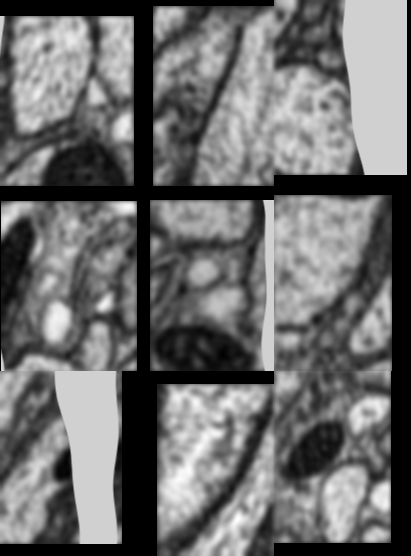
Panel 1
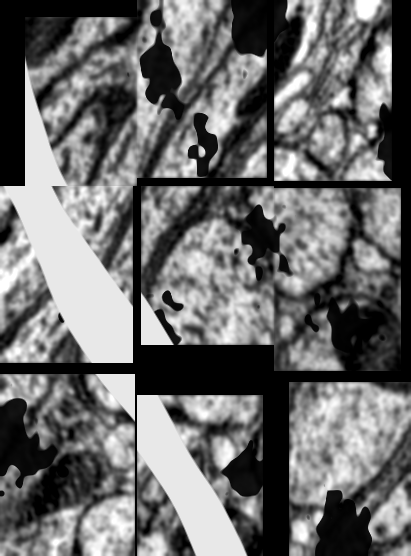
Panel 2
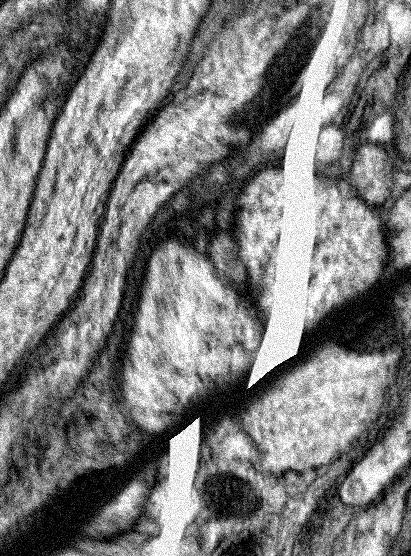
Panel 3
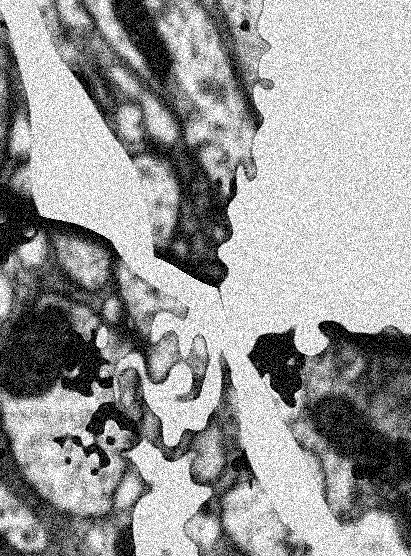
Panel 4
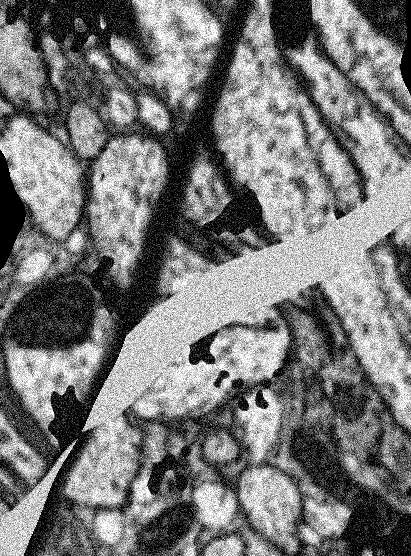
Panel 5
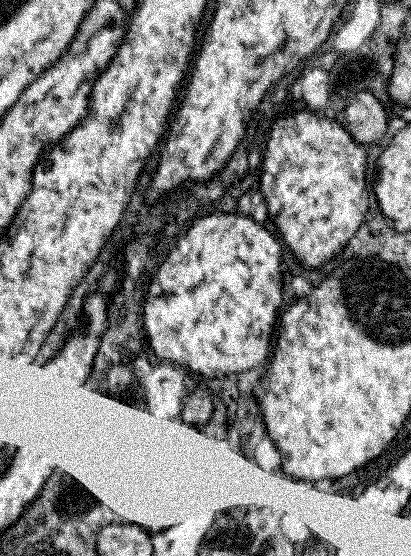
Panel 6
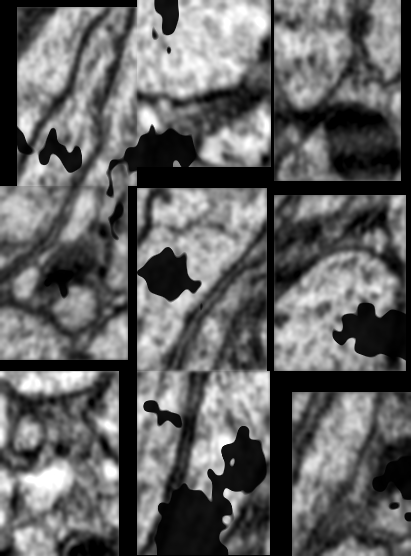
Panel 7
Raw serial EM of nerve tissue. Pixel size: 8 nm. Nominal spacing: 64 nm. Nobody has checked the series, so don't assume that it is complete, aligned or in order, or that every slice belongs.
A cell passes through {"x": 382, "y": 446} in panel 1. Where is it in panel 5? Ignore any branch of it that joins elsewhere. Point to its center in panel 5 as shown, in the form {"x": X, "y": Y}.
{"x": 218, "y": 447}

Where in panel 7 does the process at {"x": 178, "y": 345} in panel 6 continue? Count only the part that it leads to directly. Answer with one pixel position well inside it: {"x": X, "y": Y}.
{"x": 327, "y": 333}

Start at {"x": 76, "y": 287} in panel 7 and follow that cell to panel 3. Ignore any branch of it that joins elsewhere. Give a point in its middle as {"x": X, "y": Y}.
{"x": 371, "y": 181}

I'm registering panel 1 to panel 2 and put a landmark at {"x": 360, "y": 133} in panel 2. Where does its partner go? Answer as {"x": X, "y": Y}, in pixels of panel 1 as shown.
{"x": 128, "y": 342}

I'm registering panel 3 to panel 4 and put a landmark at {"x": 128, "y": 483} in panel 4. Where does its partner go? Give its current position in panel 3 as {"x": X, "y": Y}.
{"x": 245, "y": 441}

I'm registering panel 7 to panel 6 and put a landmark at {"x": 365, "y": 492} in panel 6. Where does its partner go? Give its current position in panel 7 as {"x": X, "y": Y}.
{"x": 216, "y": 129}

